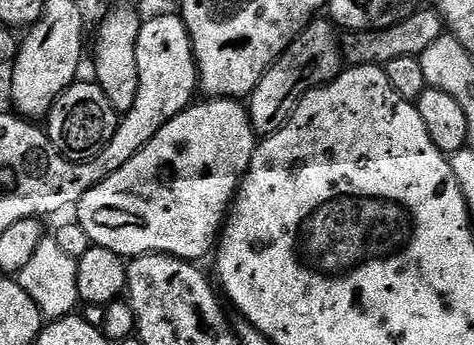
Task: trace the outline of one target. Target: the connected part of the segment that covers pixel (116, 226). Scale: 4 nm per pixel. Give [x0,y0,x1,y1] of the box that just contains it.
[75,98,259,261]

